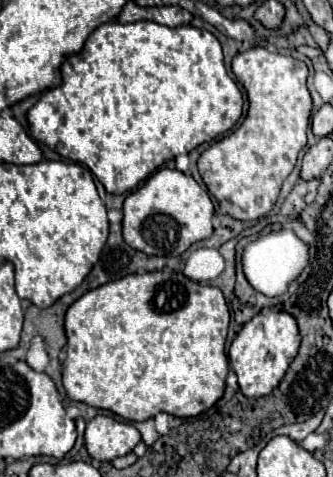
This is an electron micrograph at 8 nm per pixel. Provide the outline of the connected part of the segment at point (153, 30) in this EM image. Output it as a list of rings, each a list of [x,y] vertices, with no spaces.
[[[153,21],[103,23],[89,35],[89,39],[87,39],[81,53],[75,53],[75,55],[67,57],[67,61],[61,67],[61,77],[63,77],[63,83],[59,87],[55,87],[55,89],[45,91],[41,95],[41,99],[37,101],[37,105],[33,109],[29,109],[29,113],[27,113],[29,131],[31,131],[33,139],[37,139],[39,143],[45,143],[49,149],[57,151],[61,157],[67,157],[67,159],[71,159],[75,163],[81,163],[81,165],[89,167],[93,171],[93,175],[105,185],[107,193],[113,193],[113,195],[133,191],[141,181],[145,181],[163,163],[175,159],[181,153],[193,151],[201,143],[211,143],[219,135],[233,129],[235,123],[239,121],[239,117],[243,115],[243,95],[241,95],[237,83],[229,77],[229,73],[225,69],[219,39],[213,33],[209,33],[207,29],[195,29],[191,25],[181,25],[181,27],[171,29],[171,27],[165,27],[165,25],[157,25]]]

